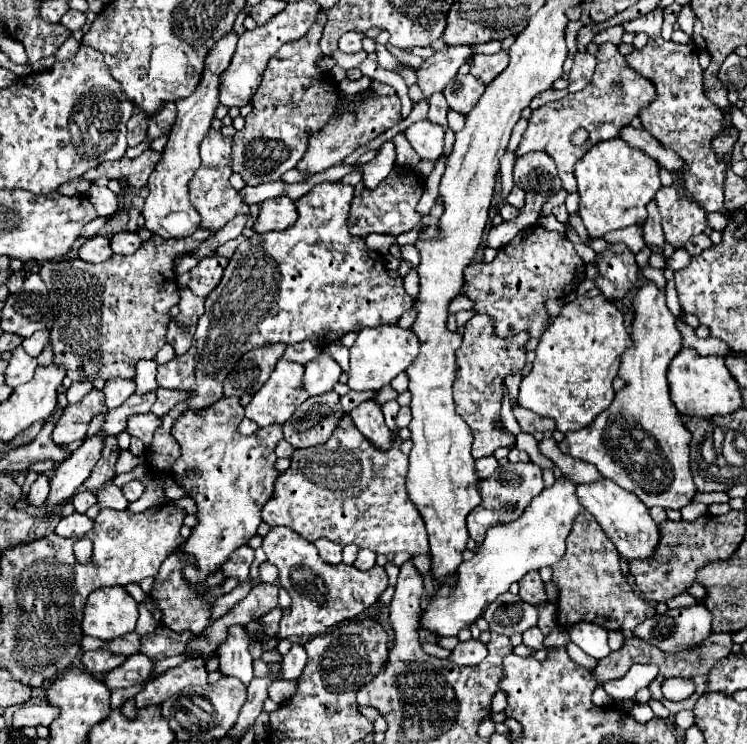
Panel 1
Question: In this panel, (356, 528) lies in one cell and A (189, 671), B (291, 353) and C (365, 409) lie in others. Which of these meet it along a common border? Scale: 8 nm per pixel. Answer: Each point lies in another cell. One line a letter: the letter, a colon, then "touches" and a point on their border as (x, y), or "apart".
A: apart
B: apart
C: touches (367, 438)

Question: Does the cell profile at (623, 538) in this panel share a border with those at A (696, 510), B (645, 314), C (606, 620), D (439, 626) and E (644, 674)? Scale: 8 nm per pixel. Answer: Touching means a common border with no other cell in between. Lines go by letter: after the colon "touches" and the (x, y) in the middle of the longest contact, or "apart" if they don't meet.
A: apart
B: touches (627, 490)
C: touches (603, 531)
D: touches (578, 498)
E: apart

